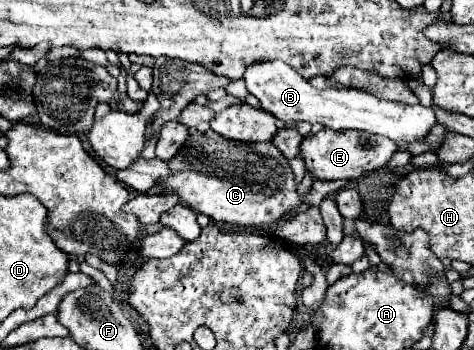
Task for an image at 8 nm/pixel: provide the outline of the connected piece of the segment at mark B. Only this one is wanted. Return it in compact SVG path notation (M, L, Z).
M265 60L255 62L243 76L247 90L261 100L263 110L271 112L275 118L293 124L297 120L307 120L311 124L319 122L331 130L365 130L371 134L381 134L397 144L399 150L407 150L409 144L423 140L429 130L437 124L433 108L425 108L421 104L409 106L401 102L379 100L373 94L363 90L315 90L301 74L297 74L291 66L281 60Z

